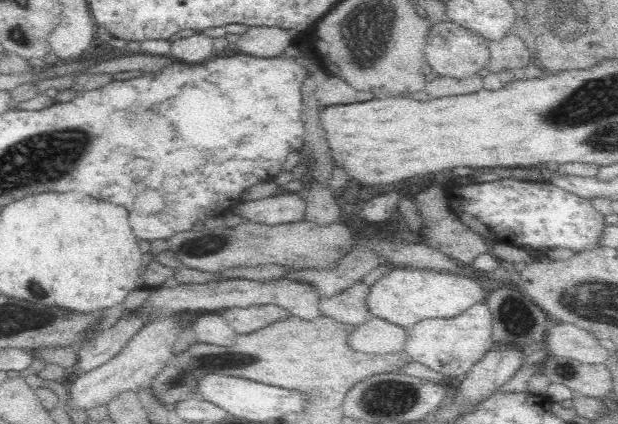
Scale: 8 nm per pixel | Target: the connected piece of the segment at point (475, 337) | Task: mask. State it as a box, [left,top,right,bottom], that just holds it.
[405,302,492,380]

